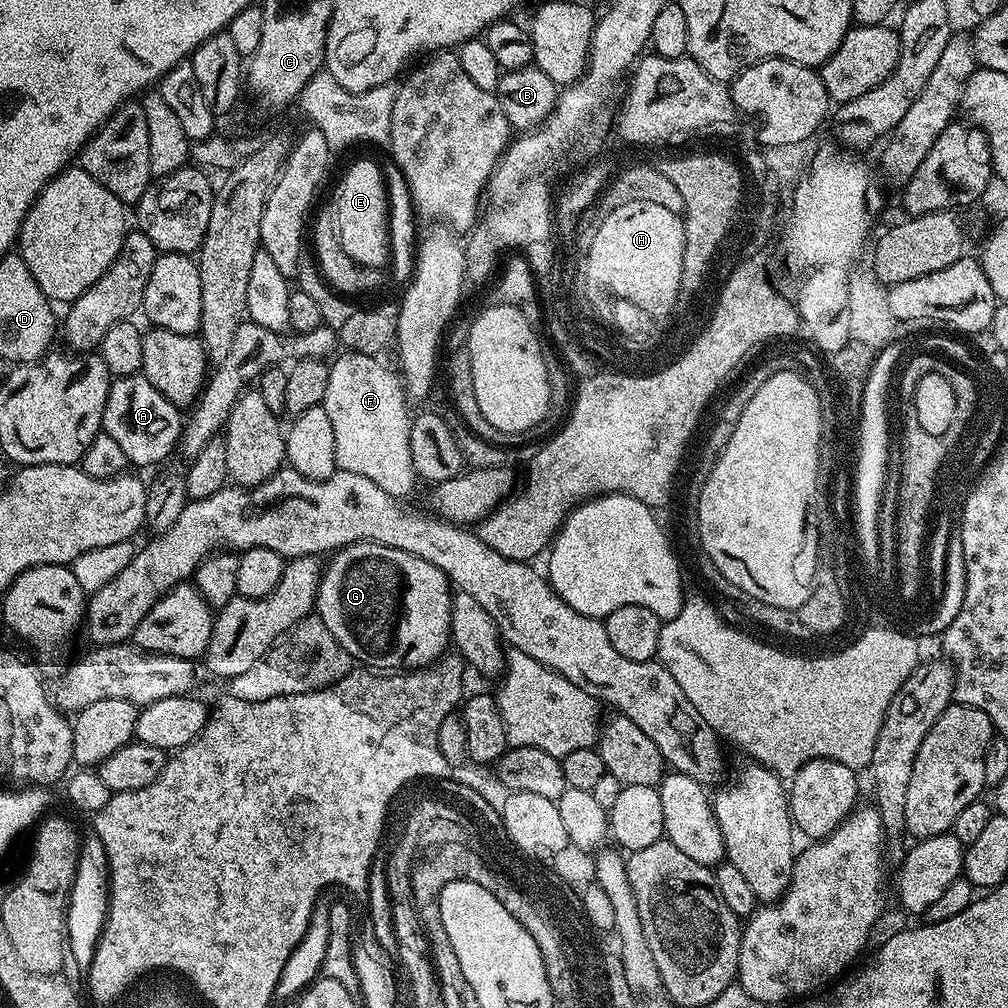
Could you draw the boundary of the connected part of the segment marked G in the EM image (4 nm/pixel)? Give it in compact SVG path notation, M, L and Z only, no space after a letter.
M358 540L355 544L345 544L343 548L337 548L331 553L332 561L326 564L320 578L320 588L316 591L315 611L318 613L321 622L338 638L338 642L348 653L353 661L362 663L364 666L371 666L376 670L415 670L427 668L430 664L435 664L441 656L445 655L450 648L451 637L451 600L454 593L453 585L450 583L448 575L438 566L410 554L406 550L391 548L385 544L374 544L370 540Z

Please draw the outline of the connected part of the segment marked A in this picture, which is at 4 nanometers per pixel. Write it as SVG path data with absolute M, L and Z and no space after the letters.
M143 374L113 379L106 398L102 430L118 442L129 465L148 468L160 464L177 447L182 431L182 412L167 400Z

